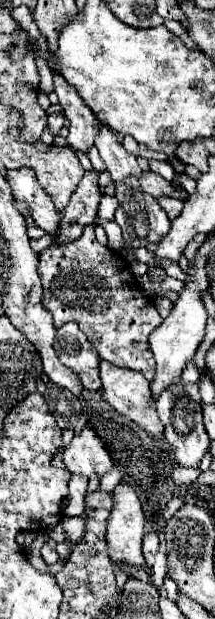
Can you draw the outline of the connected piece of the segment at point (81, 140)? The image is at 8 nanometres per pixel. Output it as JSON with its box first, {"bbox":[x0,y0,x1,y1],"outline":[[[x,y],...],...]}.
{"bbox":[54,74,96,152],"outline":[[[54,74],[54,92],[58,94],[64,116],[70,124],[68,144],[86,152],[94,144],[96,136],[94,112],[82,102],[82,98],[78,98],[78,90],[74,90],[74,86],[66,82],[66,78],[58,78],[58,74]]]}

